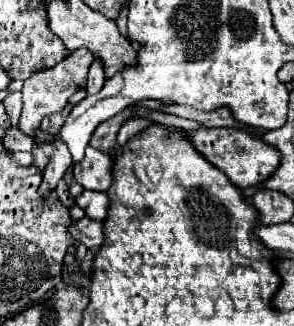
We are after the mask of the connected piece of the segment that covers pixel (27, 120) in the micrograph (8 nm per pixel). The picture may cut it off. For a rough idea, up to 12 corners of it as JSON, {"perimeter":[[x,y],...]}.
{"perimeter":[[79,48],[23,84],[19,130],[35,138],[45,114],[85,86],[95,59]]}

